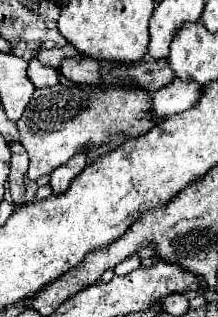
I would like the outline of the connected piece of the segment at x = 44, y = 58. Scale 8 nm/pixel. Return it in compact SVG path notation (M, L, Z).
M69 43L64 47L43 49L37 55L37 59L42 65L51 66L55 69L59 69L62 61L69 57L82 57L82 55Z

